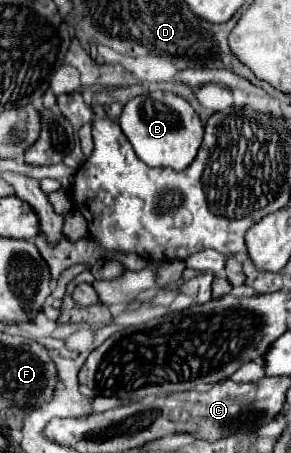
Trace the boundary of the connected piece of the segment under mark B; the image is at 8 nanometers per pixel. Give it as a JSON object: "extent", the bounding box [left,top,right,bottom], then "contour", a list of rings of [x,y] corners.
{"extent":[119,92,203,170],"contour":[[[149,92],[129,100],[121,112],[119,124],[133,144],[139,160],[149,166],[169,166],[173,170],[185,170],[197,156],[203,142],[203,124],[191,104],[171,92]]]}

